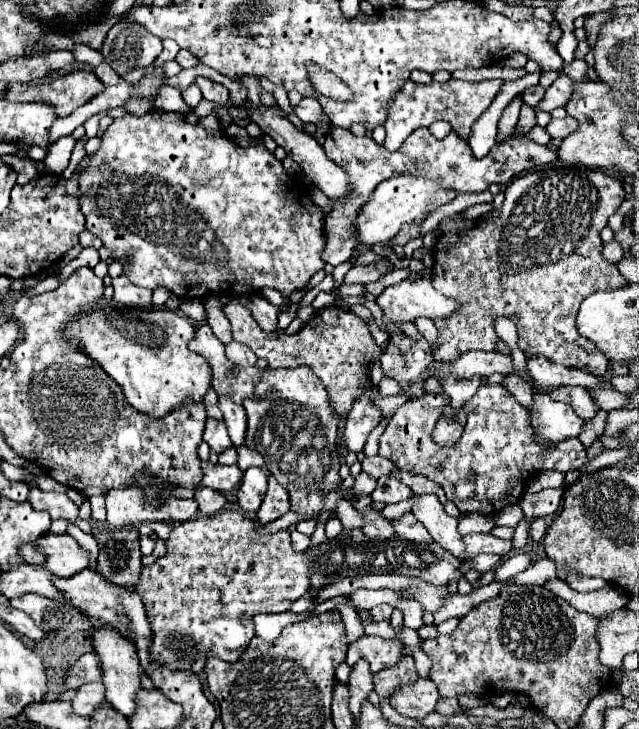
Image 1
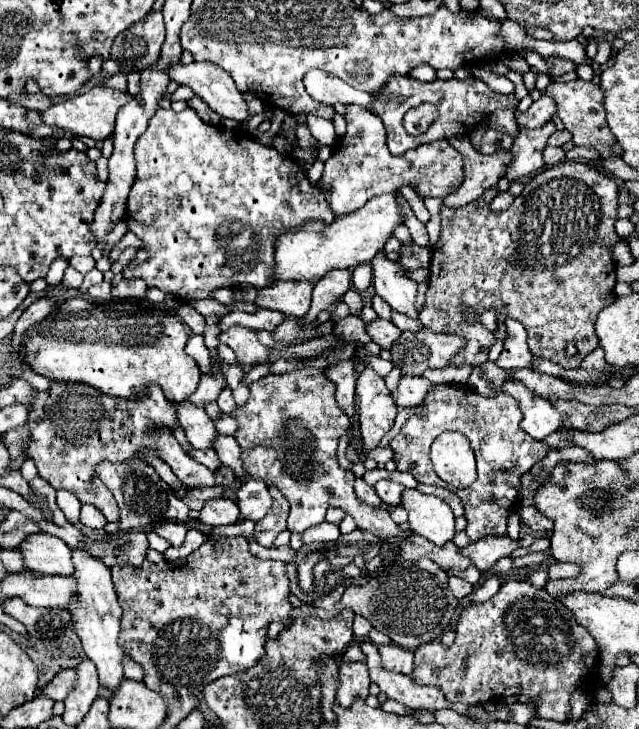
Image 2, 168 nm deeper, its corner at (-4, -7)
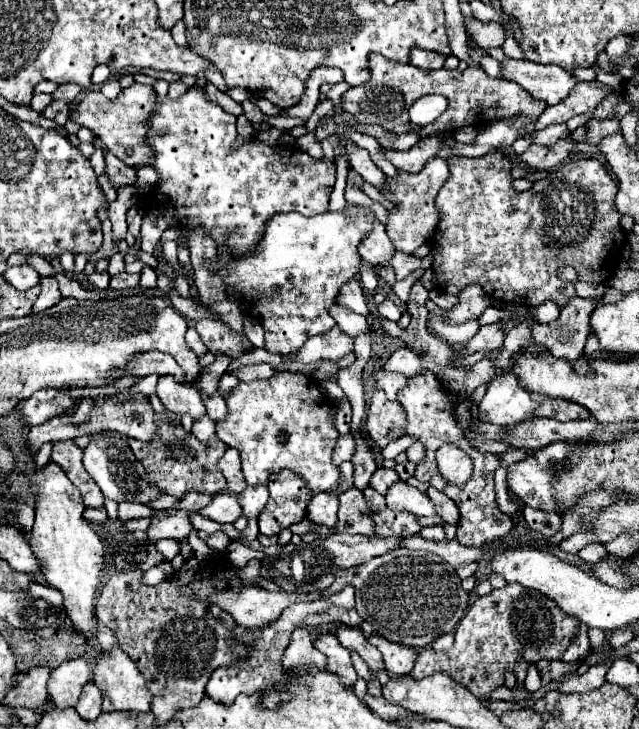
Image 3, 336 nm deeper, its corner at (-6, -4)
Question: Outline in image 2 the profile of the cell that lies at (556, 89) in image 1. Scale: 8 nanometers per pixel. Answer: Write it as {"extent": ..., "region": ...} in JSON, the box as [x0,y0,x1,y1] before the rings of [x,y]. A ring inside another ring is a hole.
{"extent":[514,95,556,129],"region":[[[542,95],[538,101],[534,101],[530,105],[528,111],[520,113],[516,109],[514,117],[516,117],[516,123],[518,127],[528,127],[528,129],[534,129],[534,127],[542,127],[546,121],[550,121],[550,117],[556,113],[556,105],[554,105],[554,99],[548,97],[548,95]]]}

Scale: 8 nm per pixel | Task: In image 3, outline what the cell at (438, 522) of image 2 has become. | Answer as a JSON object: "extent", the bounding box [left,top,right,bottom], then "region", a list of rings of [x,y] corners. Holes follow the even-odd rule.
{"extent":[386,482,438,518],"region":[[[396,482],[390,486],[390,490],[386,494],[386,504],[392,510],[398,510],[398,512],[406,510],[406,512],[416,514],[418,518],[420,516],[428,516],[428,518],[438,516],[434,502],[420,490],[408,486],[406,482]]]}

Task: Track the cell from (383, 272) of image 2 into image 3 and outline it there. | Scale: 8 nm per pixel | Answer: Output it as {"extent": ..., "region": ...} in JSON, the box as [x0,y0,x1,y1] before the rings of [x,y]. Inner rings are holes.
{"extent":[360,222,396,266],"region":[[[380,222],[374,226],[372,234],[360,244],[360,256],[372,266],[390,266],[390,258],[394,252],[396,250],[384,230],[384,224]]]}

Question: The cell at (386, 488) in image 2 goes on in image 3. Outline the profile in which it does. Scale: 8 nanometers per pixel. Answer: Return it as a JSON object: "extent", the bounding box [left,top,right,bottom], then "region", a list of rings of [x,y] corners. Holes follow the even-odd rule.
{"extent":[370,468,400,494],"region":[[[378,468],[370,478],[370,486],[380,494],[386,494],[388,488],[396,482],[400,482],[400,476],[396,474],[396,470],[390,470],[390,468]]]}

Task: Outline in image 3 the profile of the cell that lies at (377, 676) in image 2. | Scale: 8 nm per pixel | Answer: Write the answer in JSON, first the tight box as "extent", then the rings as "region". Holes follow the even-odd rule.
{"extent":[336,624,384,672],"region":[[[340,624],[336,628],[336,636],[340,638],[342,646],[348,646],[350,650],[356,650],[374,672],[384,670],[384,660],[382,660],[380,650],[376,650],[376,646],[372,646],[368,642],[368,638],[362,634],[360,628],[350,628],[346,624]]]}

